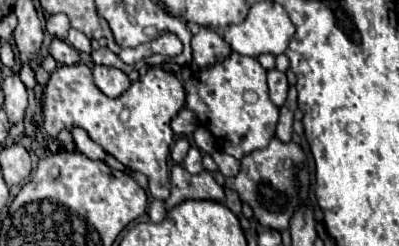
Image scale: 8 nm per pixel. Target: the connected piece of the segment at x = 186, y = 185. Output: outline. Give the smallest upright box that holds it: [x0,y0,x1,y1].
[165,165,223,209]

